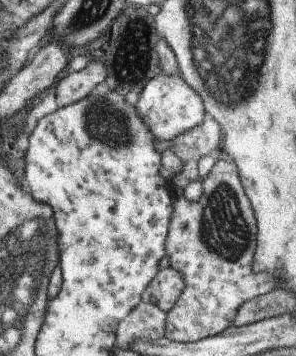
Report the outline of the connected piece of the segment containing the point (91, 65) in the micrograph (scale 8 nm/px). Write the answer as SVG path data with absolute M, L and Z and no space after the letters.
M91 60L78 72L71 72L59 77L55 82L54 99L57 108L62 108L89 96L89 91L104 80L102 62Z

